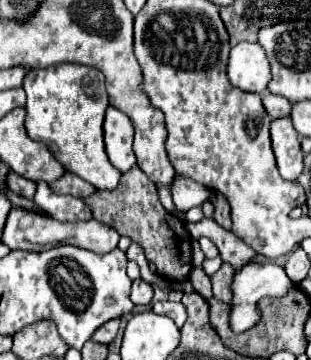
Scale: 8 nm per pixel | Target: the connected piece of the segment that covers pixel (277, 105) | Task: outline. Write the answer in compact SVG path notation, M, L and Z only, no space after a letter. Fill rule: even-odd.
M264 93L262 95L262 105L266 109L266 113L270 115L270 119L278 119L278 117L286 117L290 115L292 103L288 103L288 99L274 95L274 93Z

